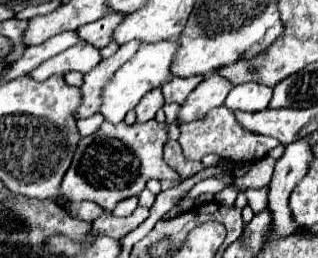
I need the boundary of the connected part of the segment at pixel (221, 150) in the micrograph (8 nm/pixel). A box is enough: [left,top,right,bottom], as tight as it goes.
[180,107,278,163]

